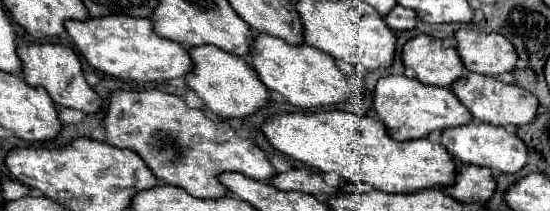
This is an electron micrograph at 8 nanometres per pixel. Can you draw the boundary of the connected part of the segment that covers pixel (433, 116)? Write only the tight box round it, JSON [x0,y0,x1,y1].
[372,75,472,141]

